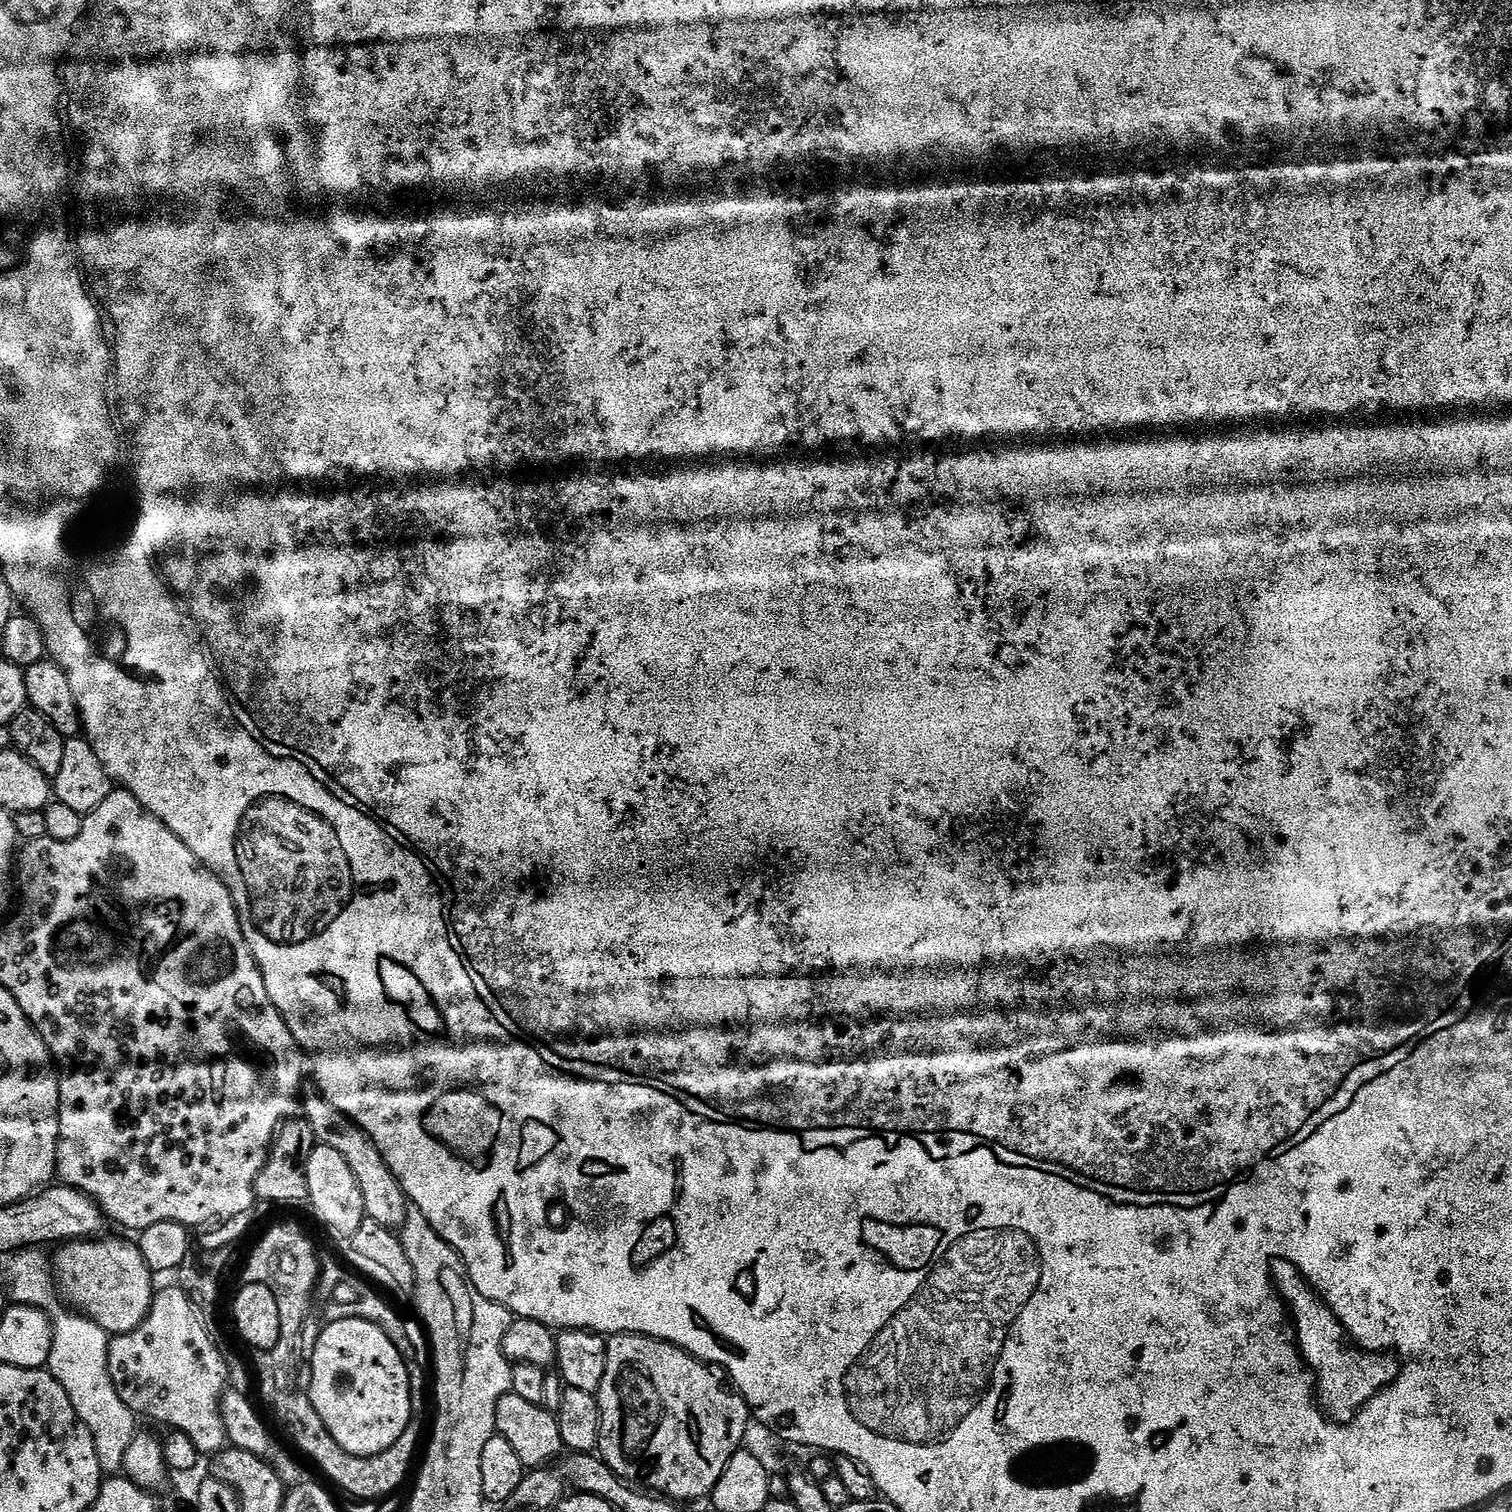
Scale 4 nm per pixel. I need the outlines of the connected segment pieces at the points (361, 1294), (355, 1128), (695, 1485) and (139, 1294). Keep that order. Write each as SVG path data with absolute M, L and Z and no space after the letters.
M325 1267L323 1269L318 1288L322 1296L324 1292L325 1321L365 1320L366 1322L374 1322L374 1326L378 1326L378 1330L382 1330L382 1334L386 1334L386 1338L390 1338L390 1342L394 1342L394 1346L398 1346L401 1354L405 1358L410 1358L410 1364L423 1369L427 1365L426 1362L429 1363L430 1360L430 1344L425 1333L423 1331L412 1332L411 1326L400 1317L400 1312L395 1308L395 1306L397 1307L395 1303L385 1299L365 1277L359 1274L351 1275L347 1276L340 1268Z
M319 1094L307 1096L302 1100L303 1119L307 1120L317 1141L326 1146L334 1146L334 1150L342 1154L346 1166L350 1166L350 1171L358 1182L358 1190L362 1190L365 1217L378 1222L378 1226L386 1226L393 1230L403 1228L410 1207L408 1196L402 1190L398 1178L394 1178L386 1158L382 1158L372 1139L349 1116L344 1116L334 1106L330 1106L330 1102L326 1102Z
M621 1334L611 1337L607 1346L606 1374L598 1393L599 1455L615 1476L641 1490L677 1502L711 1497L714 1486L718 1486L718 1478L722 1478L722 1470L726 1470L726 1462L741 1451L743 1444L740 1443L748 1432L750 1413L740 1393L723 1379L720 1381L703 1360L664 1340L655 1340L653 1336Z
M93 1238L91 1240L74 1240L65 1243L63 1246L55 1249L56 1257L52 1256L50 1264L54 1269L55 1287L58 1289L59 1295L65 1296L71 1306L77 1313L81 1313L92 1321L98 1324L106 1333L112 1336L121 1336L124 1332L134 1331L139 1324L148 1316L148 1311L152 1305L152 1297L154 1295L154 1287L152 1288L152 1280L154 1280L154 1273L146 1266L146 1258L142 1258L139 1247L135 1243L127 1244L124 1240L104 1240L105 1238Z

